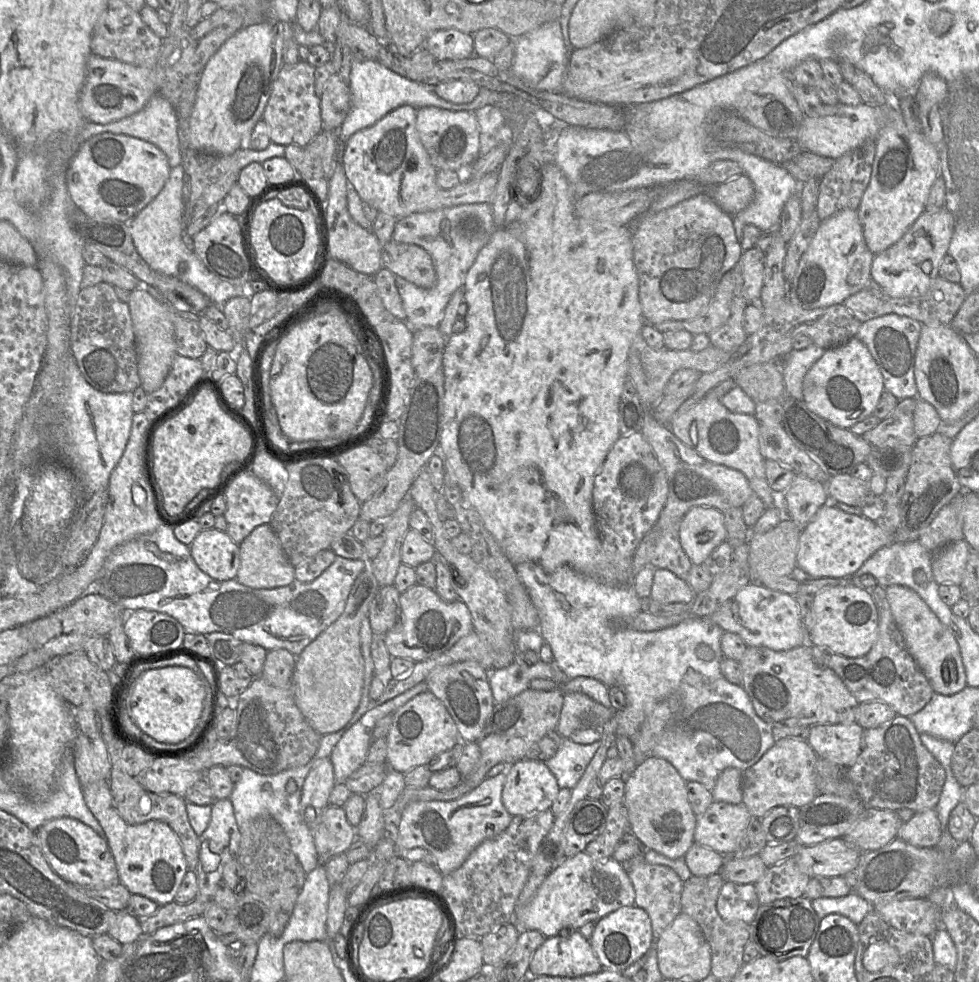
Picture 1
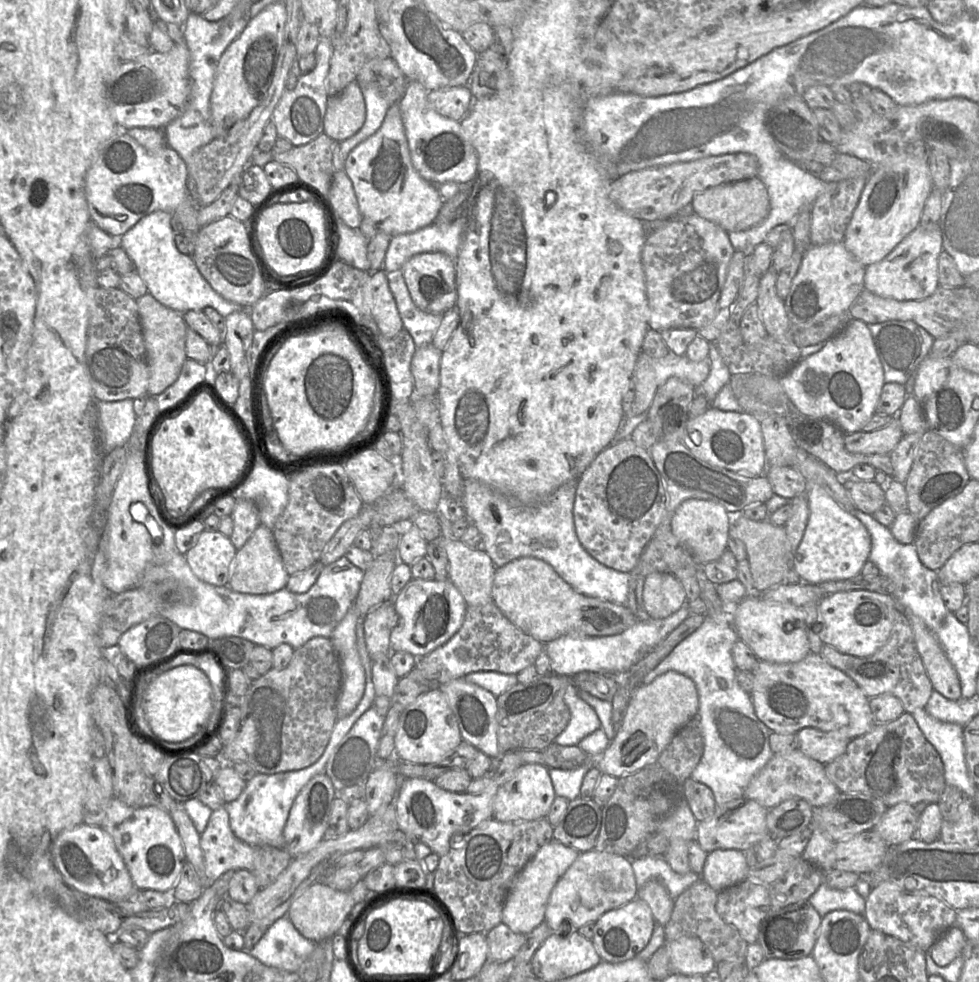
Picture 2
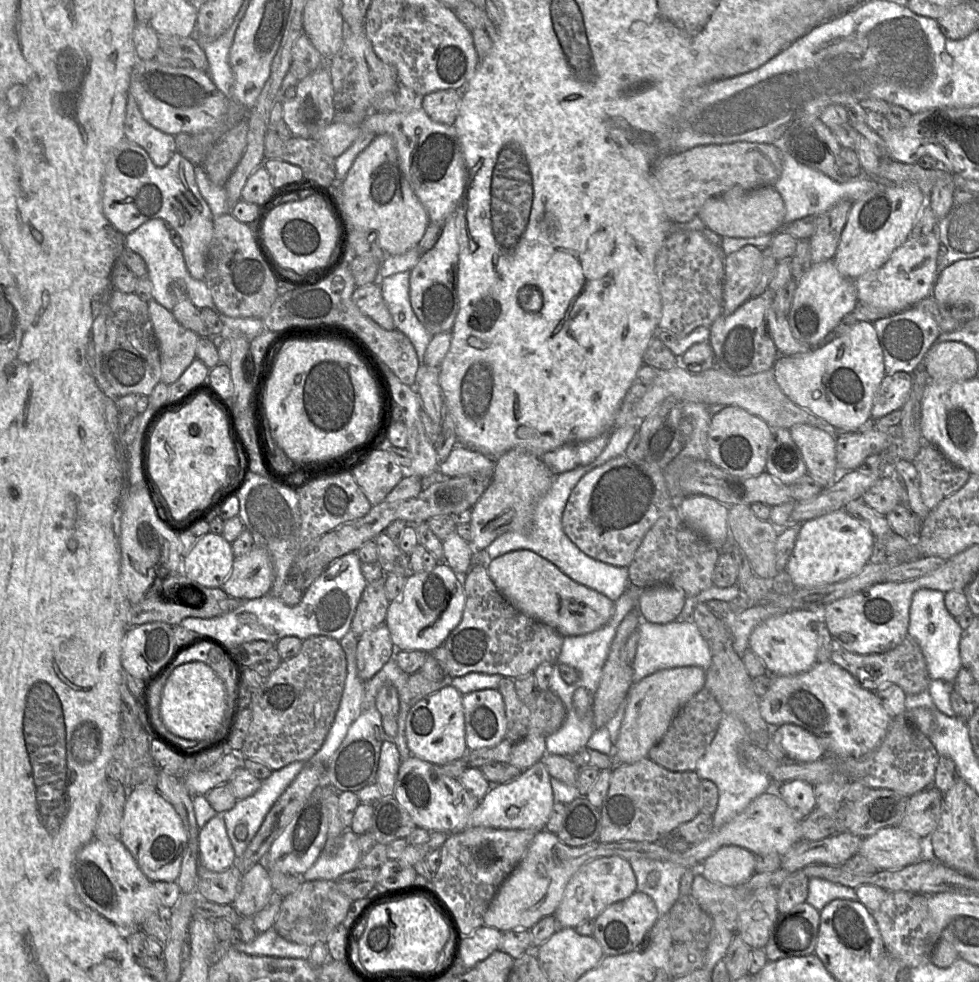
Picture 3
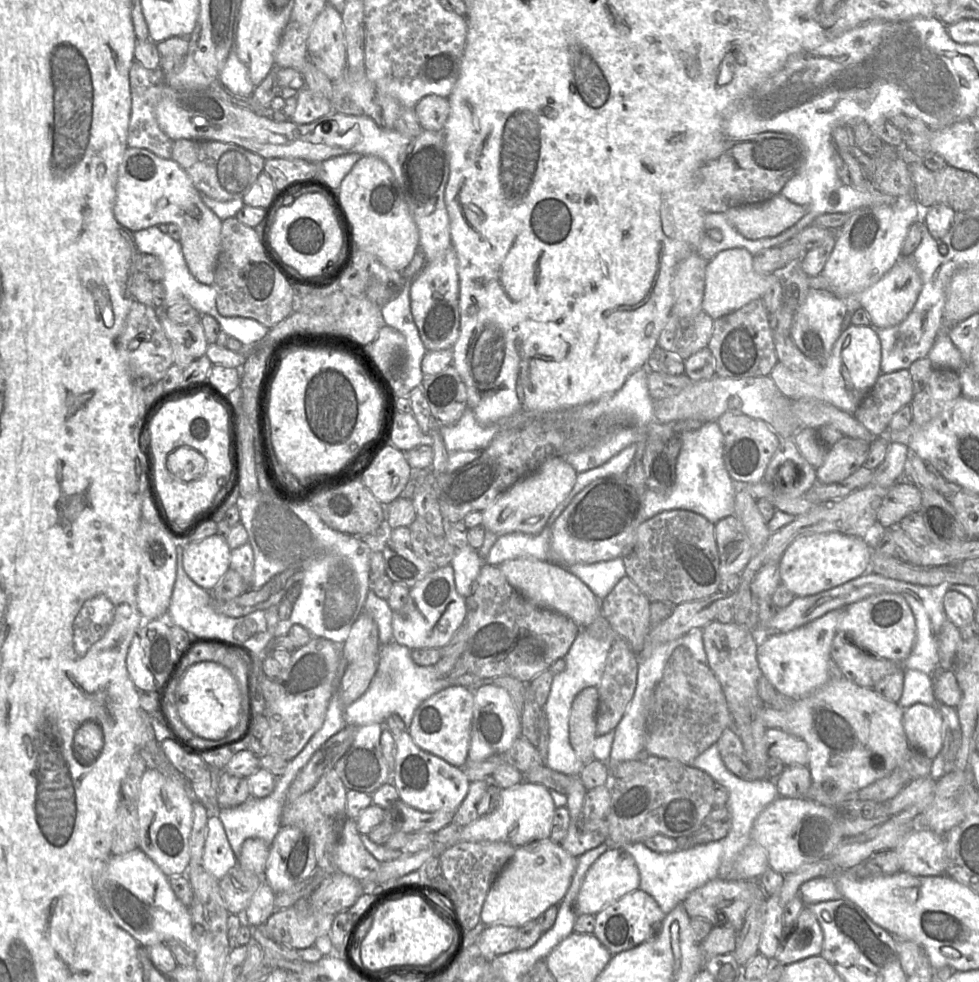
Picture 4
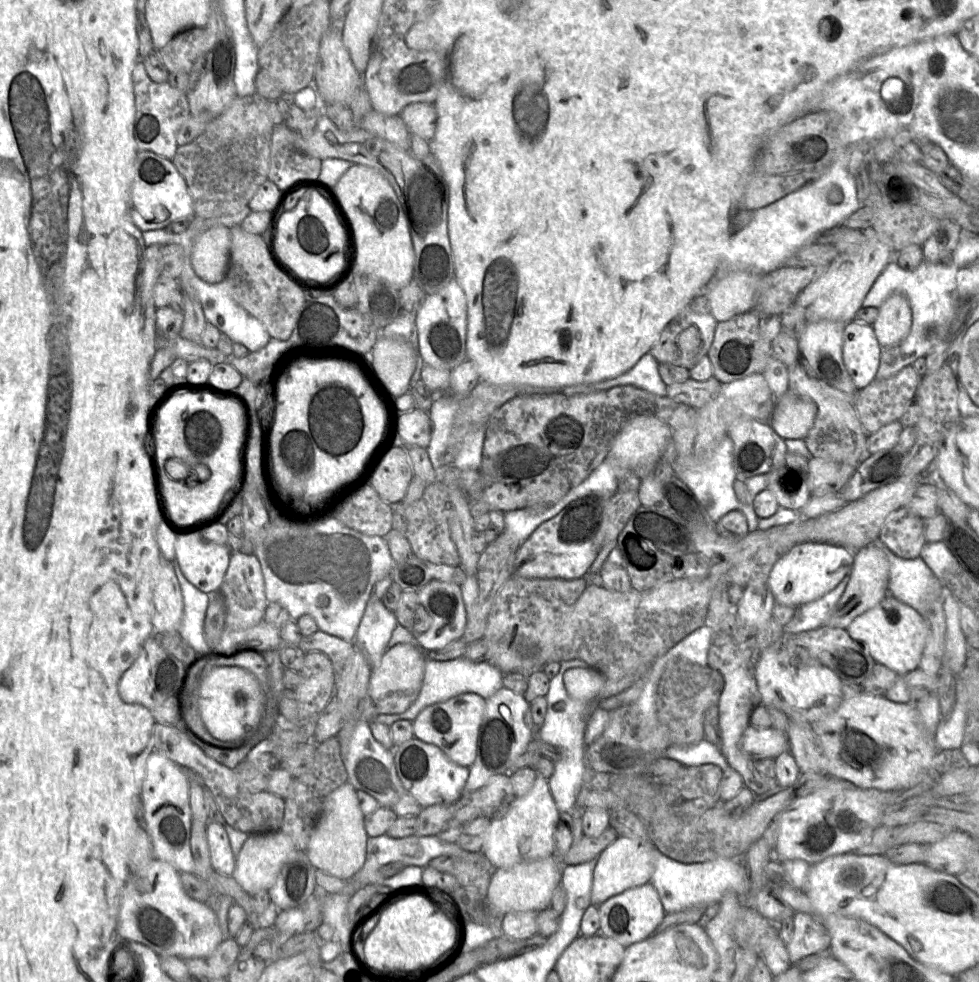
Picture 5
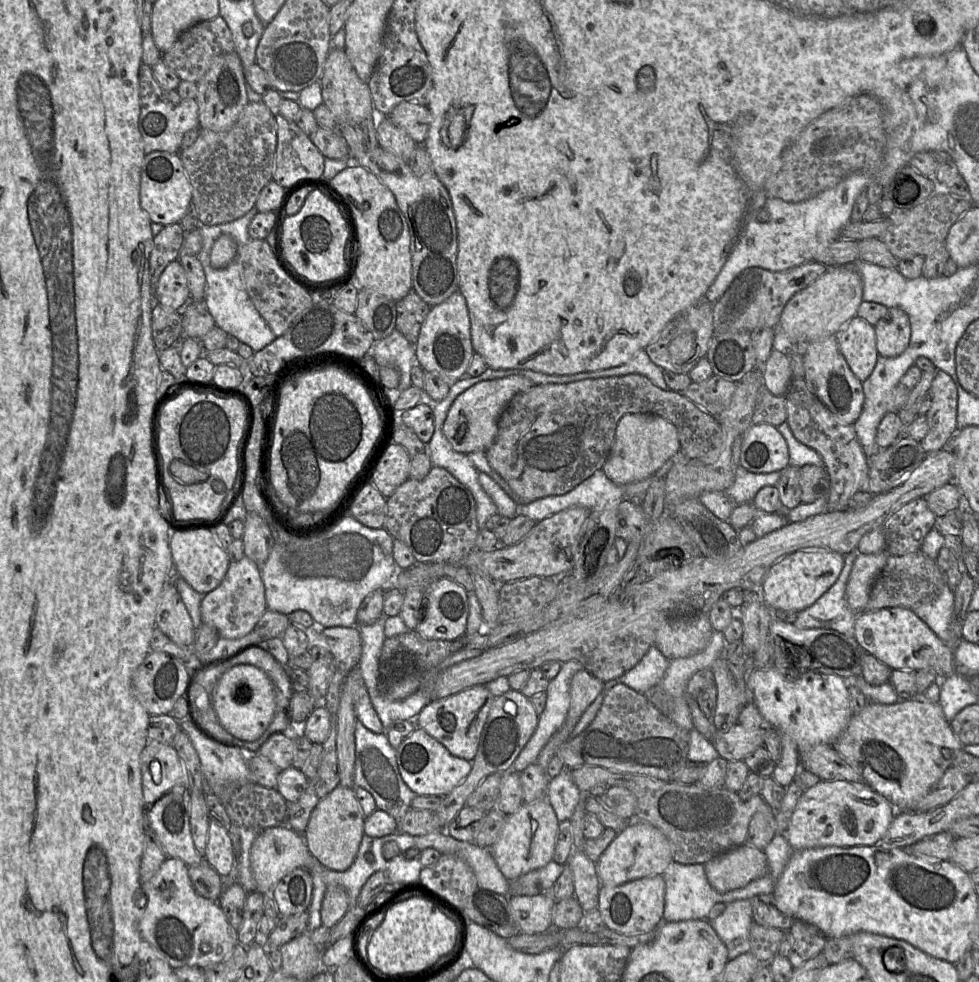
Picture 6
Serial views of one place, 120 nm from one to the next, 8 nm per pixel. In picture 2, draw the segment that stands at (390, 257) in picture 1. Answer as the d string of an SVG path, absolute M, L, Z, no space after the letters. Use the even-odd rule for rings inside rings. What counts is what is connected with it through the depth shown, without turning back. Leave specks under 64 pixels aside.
M442 252L420 253L411 257L401 268L405 283L414 304L421 311L443 315L456 309L456 268L455 261Z

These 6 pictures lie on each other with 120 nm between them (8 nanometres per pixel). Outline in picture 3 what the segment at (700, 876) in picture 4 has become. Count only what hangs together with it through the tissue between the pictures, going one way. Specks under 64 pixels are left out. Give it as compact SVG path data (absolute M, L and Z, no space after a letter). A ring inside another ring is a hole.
M648 858L631 859L637 891L650 896L659 916L667 914L680 897L680 880L688 868L673 862Z

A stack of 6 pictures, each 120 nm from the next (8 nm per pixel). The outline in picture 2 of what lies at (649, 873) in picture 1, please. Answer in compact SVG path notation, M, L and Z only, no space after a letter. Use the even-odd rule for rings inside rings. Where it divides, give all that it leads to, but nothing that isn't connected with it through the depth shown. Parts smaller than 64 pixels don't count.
M651 879L638 889L637 897L651 908L655 921L665 926L670 920L674 899L672 899L661 881Z

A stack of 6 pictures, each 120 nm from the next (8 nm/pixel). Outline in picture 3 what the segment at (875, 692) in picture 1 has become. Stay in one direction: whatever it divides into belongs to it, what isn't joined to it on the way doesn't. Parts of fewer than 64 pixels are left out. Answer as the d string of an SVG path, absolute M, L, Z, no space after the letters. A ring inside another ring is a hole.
M909 635L896 647L881 654L860 655L844 649L832 638L831 660L848 671L866 690L876 692L886 685L897 685L905 695L916 695L927 691L930 678L925 657L919 644Z

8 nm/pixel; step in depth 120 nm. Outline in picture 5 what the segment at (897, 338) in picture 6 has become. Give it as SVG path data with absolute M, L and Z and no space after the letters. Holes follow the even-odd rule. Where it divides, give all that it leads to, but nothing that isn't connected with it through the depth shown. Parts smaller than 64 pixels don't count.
M900 293L889 296L878 308L872 327L882 348L901 343L909 334L912 311L908 299Z

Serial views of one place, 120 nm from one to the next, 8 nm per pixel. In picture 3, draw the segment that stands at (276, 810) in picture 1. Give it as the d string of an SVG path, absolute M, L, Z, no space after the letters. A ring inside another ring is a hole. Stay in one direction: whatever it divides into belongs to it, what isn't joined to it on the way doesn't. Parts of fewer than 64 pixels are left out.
M349 630L339 643L346 659L346 678L339 708L321 749L308 761L326 764L340 746L352 723L364 711L364 682L357 674L356 647L358 637ZM296 761L279 770L273 771L271 776L261 780L262 784L257 792L248 798L238 800L231 810L225 812L222 815L236 858L240 858L246 851L247 847L258 833L270 809L287 789L287 787L294 781L300 771L304 768L305 763L306 762L303 761ZM238 825L246 825L247 827L247 837L244 840L238 840L235 836L234 830Z

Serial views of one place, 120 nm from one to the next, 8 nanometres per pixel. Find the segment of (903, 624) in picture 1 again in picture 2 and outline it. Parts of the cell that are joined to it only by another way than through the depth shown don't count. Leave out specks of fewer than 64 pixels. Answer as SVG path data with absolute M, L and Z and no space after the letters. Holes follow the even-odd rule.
M906 613L906 615L933 690L949 700L959 700L961 698L961 686L957 672L937 638L918 616L911 613Z

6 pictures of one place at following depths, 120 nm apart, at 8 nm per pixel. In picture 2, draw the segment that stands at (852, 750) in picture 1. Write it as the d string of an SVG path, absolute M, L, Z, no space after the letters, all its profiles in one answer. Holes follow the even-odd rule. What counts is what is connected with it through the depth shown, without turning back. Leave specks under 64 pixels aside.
M813 727L799 730L796 737L797 748L824 765L842 755L850 742L838 732L824 732Z

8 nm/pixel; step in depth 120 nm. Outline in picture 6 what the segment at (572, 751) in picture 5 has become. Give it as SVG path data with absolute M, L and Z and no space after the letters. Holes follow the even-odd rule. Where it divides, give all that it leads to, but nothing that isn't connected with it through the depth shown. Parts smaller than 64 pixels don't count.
M578 660L562 663L559 673L549 683L546 707L538 719L537 728L513 763L513 771L521 773L529 765L536 763L543 747L561 728L570 707L571 679L582 669L585 669L584 665ZM569 768L549 780L547 798L553 807L558 821L569 820L580 798L580 790L574 783Z

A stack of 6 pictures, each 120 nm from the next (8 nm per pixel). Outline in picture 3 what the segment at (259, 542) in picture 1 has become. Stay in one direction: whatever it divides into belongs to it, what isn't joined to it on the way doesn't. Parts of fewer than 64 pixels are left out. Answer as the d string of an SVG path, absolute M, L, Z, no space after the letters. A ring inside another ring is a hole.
M254 545L244 556L234 558L232 570L221 588L230 597L250 600L267 595L273 579L269 553Z

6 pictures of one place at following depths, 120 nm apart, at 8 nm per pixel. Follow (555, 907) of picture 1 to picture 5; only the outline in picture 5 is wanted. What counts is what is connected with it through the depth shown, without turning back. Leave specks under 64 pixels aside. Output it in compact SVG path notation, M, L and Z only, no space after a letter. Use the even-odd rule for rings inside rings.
M619 836L597 858L593 872L591 902L599 906L616 894L650 882L654 872L654 849L650 840Z

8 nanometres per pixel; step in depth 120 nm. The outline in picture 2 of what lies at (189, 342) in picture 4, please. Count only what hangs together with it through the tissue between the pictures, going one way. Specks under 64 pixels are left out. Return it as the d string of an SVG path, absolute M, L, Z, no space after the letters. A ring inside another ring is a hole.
M146 293L136 302L150 368L148 395L157 396L177 380L187 359L185 352L187 325L182 314L162 305L150 293Z

